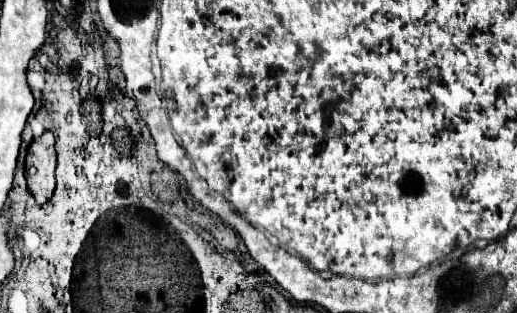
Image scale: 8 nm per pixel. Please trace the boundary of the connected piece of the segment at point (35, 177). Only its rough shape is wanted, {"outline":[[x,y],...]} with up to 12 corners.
{"outline":[[54,134],[28,146],[26,184],[54,190]]}

